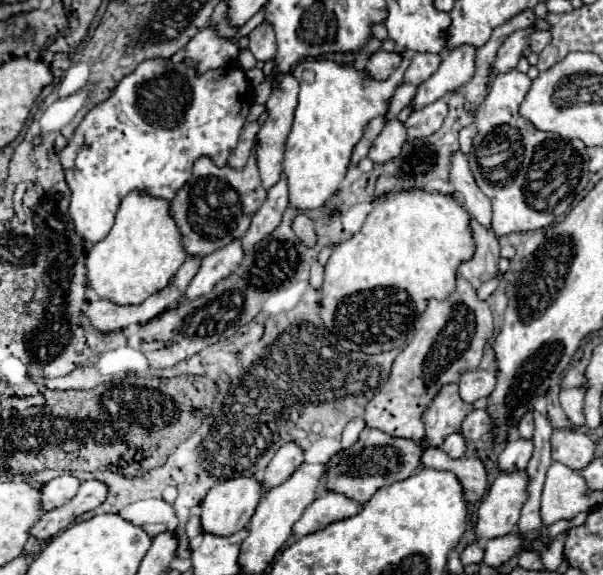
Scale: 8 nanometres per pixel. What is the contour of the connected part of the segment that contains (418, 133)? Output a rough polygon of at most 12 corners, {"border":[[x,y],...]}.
{"border":[[440,98],[404,122],[410,138],[440,130],[448,104]]}

